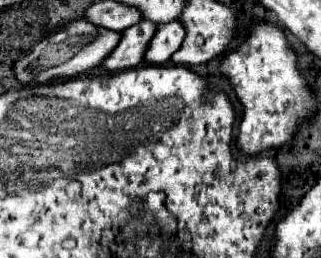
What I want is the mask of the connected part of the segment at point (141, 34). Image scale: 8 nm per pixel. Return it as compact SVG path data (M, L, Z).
M141 20L139 24L123 30L119 46L111 52L111 58L103 62L103 68L111 72L119 72L119 70L135 68L143 64L143 54L147 52L149 42L155 36L155 30L157 30L157 24L149 20Z

